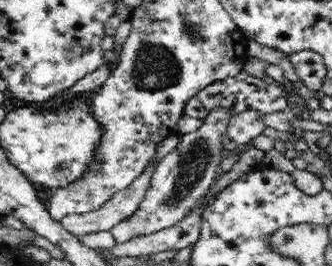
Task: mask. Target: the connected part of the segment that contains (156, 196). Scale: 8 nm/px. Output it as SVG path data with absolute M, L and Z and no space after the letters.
M213 108L202 118L201 128L179 135L177 147L155 165L140 205L110 229L116 243L125 243L137 236L146 236L160 229L171 228L185 217L185 212L197 205L216 181L215 171L223 159L221 139L227 134L231 115L234 115L231 110Z

